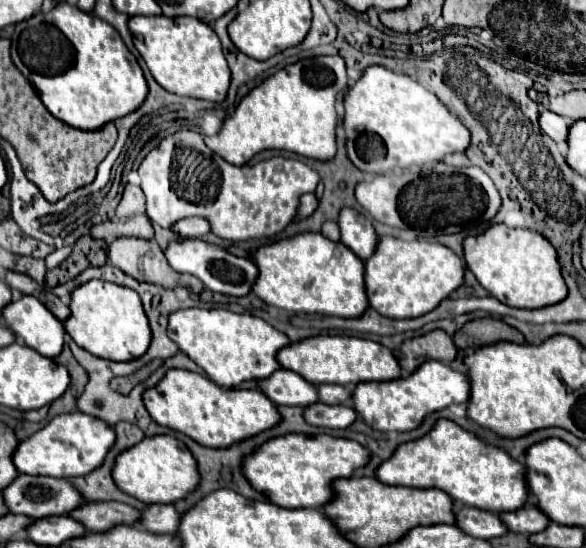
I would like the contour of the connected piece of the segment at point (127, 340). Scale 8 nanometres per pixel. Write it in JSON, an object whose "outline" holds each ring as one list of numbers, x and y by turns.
{"outline":[[89,281,73,291,71,317,65,321,65,327,79,347,109,361,139,359,151,343,151,327,141,297,133,289,107,281]]}

